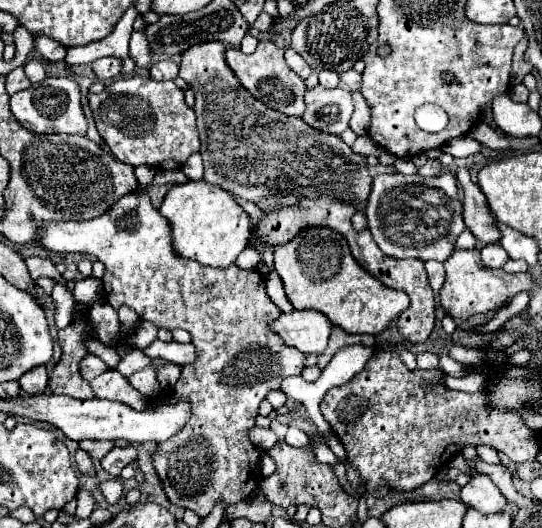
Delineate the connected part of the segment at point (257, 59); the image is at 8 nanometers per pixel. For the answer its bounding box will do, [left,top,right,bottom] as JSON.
[225,39,305,117]

